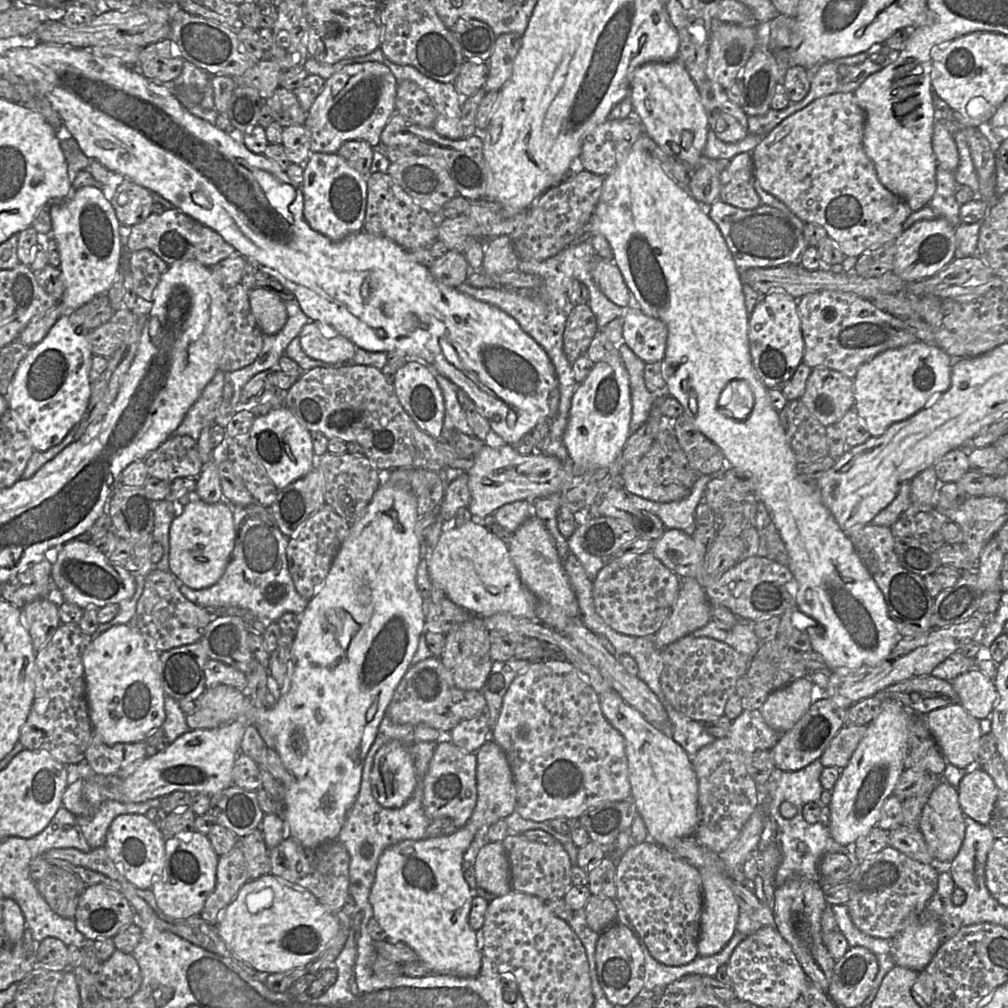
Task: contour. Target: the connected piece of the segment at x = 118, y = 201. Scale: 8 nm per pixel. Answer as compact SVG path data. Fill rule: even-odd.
M124 179L116 188L111 200L121 225L132 227L152 213L152 192L130 179Z

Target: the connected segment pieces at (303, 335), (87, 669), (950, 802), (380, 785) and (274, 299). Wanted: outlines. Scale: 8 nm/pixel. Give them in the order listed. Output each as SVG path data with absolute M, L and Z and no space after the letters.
M315 321L305 324L298 337L300 346L308 357L327 364L350 364L347 362L356 351L356 346L340 334L332 338L323 336Z
M128 624L113 625L94 637L83 654L84 678L90 720L106 745L136 743L146 740L148 734L162 727L166 718L165 692L159 676L160 652L150 646L141 631Z
M944 780L931 791L925 803L918 825L918 829L924 836L931 855L943 864L951 864L955 858L965 836L965 815L960 807L958 799L958 788L952 787Z
M398 741L383 745L374 757L370 781L372 795L381 806L404 806L417 783L410 746Z
M253 288L249 293L249 304L255 321L264 335L277 334L287 322L284 301L264 288Z

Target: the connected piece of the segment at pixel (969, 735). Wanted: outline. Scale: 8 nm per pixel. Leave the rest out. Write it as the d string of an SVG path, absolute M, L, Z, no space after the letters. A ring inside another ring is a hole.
M961 704L932 710L926 716L929 731L947 762L964 769L977 760L979 740L982 737L980 720L971 716Z

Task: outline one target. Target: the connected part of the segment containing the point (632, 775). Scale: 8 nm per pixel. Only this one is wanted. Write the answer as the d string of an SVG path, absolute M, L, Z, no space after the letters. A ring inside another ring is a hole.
M611 689L601 695L601 710L625 739L631 797L648 831L648 840L659 846L672 839L693 836L698 824L698 781L691 757L672 738L653 726L621 695Z

